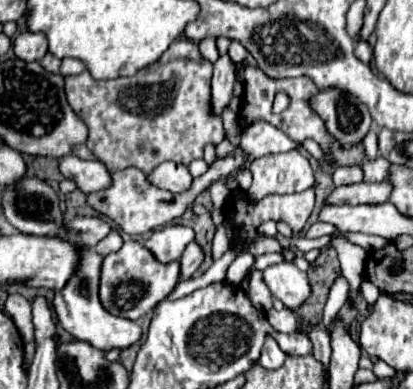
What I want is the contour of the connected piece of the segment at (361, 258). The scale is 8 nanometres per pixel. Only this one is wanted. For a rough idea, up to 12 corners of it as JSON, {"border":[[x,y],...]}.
{"border":[[334,239],[342,275],[358,295],[368,253],[346,239]]}

